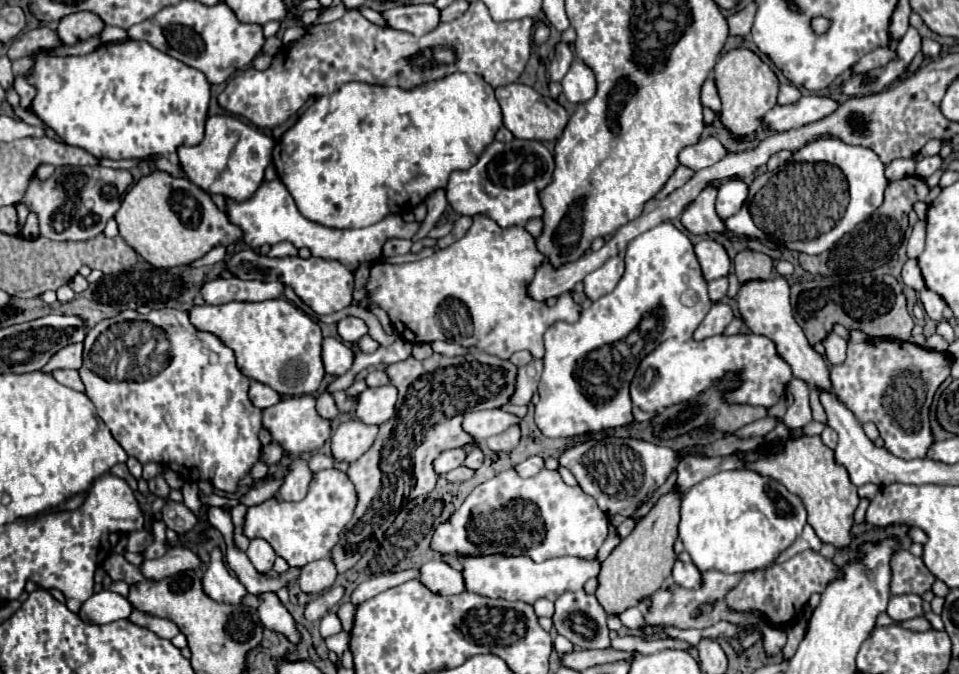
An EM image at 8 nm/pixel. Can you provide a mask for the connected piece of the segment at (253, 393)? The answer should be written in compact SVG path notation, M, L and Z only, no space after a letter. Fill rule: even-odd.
M253 380L251 386L249 386L249 400L253 402L253 406L257 406L257 408L263 410L263 408L269 408L269 406L277 404L281 398L279 398L279 394L273 388L269 388L269 386Z

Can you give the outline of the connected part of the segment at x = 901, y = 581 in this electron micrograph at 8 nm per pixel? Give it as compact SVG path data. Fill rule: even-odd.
M899 550L891 558L891 594L923 594L931 590L935 576L925 568L923 560L913 556L909 550Z

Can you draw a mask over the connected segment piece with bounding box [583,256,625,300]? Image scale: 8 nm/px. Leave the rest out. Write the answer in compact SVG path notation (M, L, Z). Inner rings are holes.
M615 256L615 258L609 258L609 260L607 260L601 268L597 268L595 272L587 274L585 280L583 280L587 298L589 298L589 300L597 300L597 298L601 298L603 294L609 294L609 292L617 286L619 278L623 276L623 270L625 270L623 260L621 260L619 256Z

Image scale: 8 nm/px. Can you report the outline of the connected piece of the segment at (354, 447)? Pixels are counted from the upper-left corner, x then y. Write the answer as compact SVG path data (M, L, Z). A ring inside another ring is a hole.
M347 420L337 426L331 436L331 452L337 462L355 462L361 458L377 438L377 426L361 420Z

